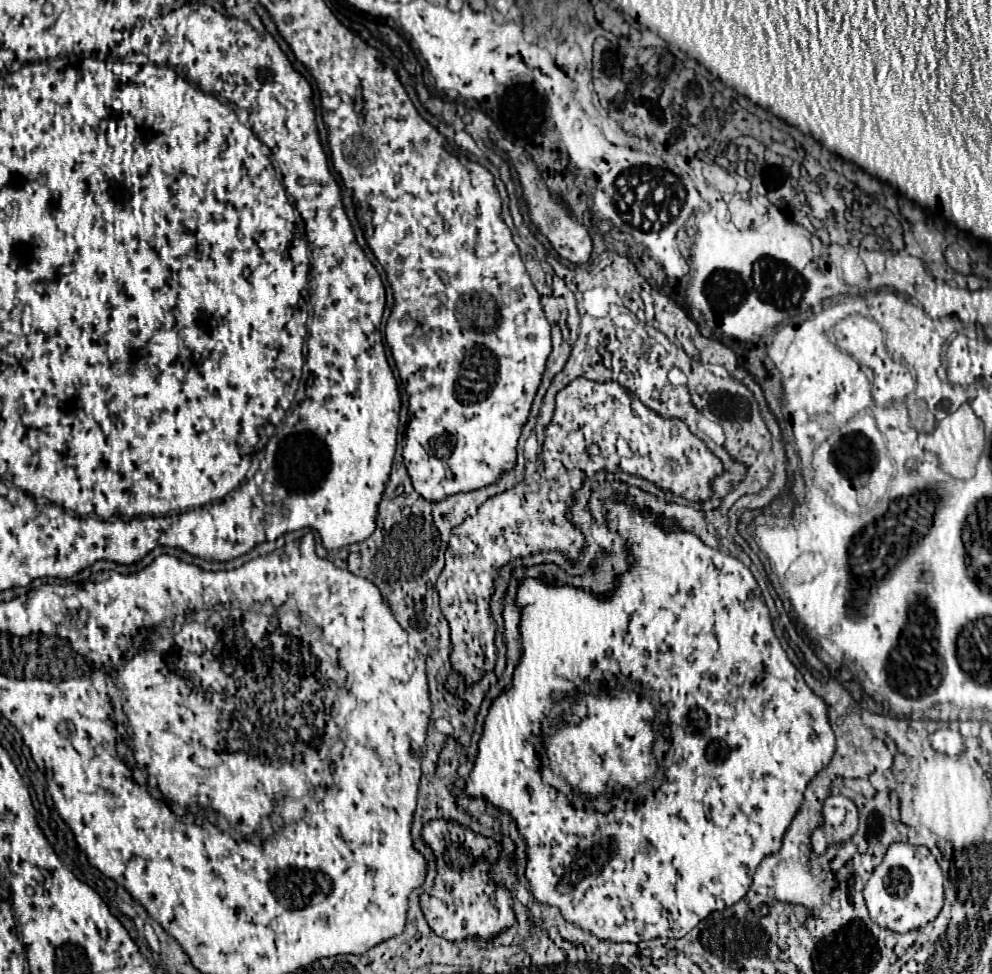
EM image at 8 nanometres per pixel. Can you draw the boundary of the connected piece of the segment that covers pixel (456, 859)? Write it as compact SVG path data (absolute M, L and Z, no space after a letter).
M432 820L424 824L422 838L430 846L436 860L436 880L434 886L420 896L420 908L428 926L450 942L464 938L484 938L490 940L498 932L510 928L516 918L512 912L512 898L506 888L486 882L480 872L484 868L482 856L498 858L500 846L492 838L476 836L474 832L450 824L446 820Z

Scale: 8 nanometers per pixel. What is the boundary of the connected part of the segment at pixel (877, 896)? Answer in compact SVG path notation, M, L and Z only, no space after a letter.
M896 842L884 856L884 862L873 871L863 890L870 918L882 928L900 934L916 930L932 922L942 910L944 881L944 874L940 872L940 866L936 864L936 858L930 850L924 846L916 848L904 842Z

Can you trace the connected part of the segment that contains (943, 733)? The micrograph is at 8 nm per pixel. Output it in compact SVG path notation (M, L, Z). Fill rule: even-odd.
M936 730L934 734L930 734L930 744L934 750L944 752L944 754L960 754L962 752L962 736L958 730Z

